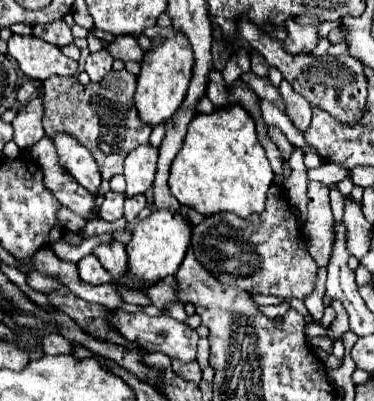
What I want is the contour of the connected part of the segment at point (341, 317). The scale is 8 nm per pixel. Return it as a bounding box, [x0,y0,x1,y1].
[327,300,349,340]

